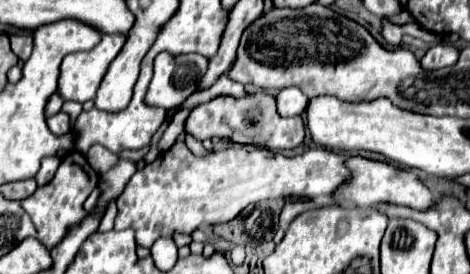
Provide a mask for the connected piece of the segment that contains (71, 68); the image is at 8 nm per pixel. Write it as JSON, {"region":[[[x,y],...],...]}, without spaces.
{"region":[[[103,35],[89,53],[69,53],[59,67],[59,95],[63,101],[85,103],[93,99],[107,67],[121,51],[123,35]]]}

